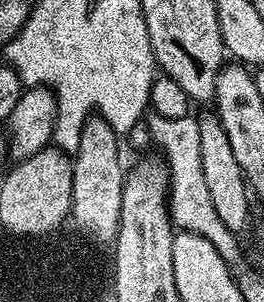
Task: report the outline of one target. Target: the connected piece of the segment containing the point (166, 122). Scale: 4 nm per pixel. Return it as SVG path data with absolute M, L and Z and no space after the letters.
M150 110L144 118L156 146L162 145L162 156L168 170L169 214L174 226L203 236L217 249L222 259L247 259L240 247L236 232L228 229L214 208L205 173L202 172L201 131L199 120L192 114L179 118L165 118Z

